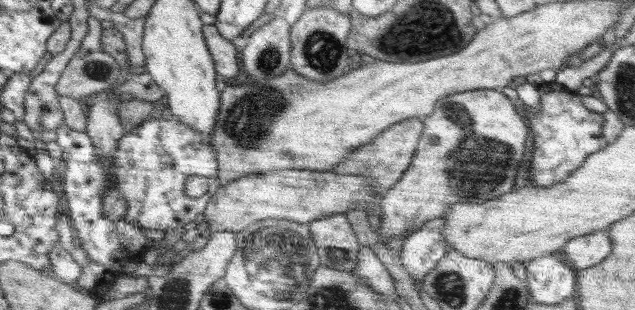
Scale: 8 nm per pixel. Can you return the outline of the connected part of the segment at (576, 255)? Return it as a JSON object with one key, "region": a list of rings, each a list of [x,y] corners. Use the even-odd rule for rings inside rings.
{"region":[[[595,232],[586,236],[573,238],[559,250],[565,262],[579,271],[585,271],[599,264],[611,252],[611,240],[607,232]]]}

